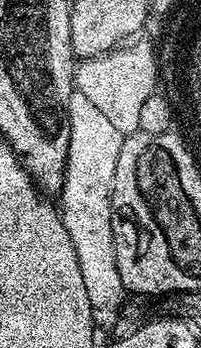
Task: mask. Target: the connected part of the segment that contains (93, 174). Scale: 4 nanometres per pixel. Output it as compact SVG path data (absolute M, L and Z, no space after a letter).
M74 91L69 99L69 158L65 167L65 185L59 193L59 211L63 226L67 226L67 234L71 234L71 244L75 246L75 254L79 258L79 270L83 270L83 286L87 286L87 298L91 301L91 318L98 329L113 328L121 316L121 307L125 304L127 293L123 286L123 278L119 278L119 266L115 258L115 234L113 233L113 183L115 182L115 166L119 166L119 150L123 135L84 95Z

